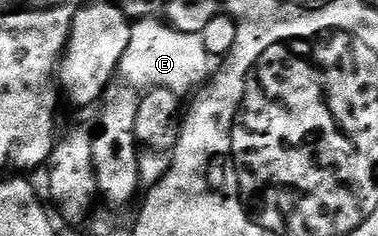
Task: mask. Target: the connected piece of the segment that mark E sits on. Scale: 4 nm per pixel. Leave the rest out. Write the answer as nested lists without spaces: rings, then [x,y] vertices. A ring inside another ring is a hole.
[[[159,17],[136,19],[129,33],[129,45],[119,62],[118,78],[140,93],[167,88],[180,97],[194,96],[217,70],[216,60],[205,49],[202,35],[181,33]]]

